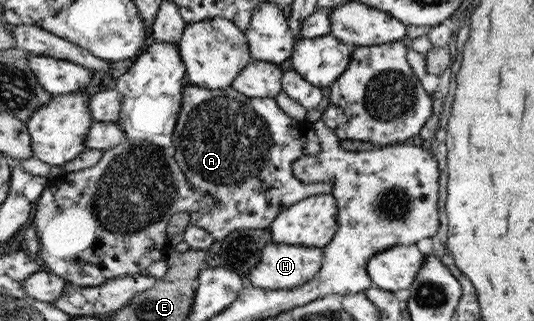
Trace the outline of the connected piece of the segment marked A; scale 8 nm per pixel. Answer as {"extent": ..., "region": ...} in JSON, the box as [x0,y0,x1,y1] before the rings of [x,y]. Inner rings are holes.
{"extent":[174,83,334,241],"region":[[[186,83],[183,93],[183,105],[180,106],[178,125],[176,125],[174,132],[174,145],[176,149],[175,159],[186,173],[188,183],[190,183],[192,187],[198,189],[198,191],[204,191],[204,193],[212,195],[214,201],[216,201],[216,204],[214,204],[212,208],[202,208],[197,212],[193,212],[189,223],[206,230],[215,241],[222,241],[222,239],[225,239],[227,235],[230,235],[230,233],[236,231],[236,229],[269,228],[271,223],[275,221],[275,218],[280,215],[280,212],[286,210],[288,206],[294,205],[294,203],[312,195],[332,194],[332,190],[334,189],[330,182],[304,183],[300,178],[296,178],[294,164],[306,155],[312,156],[320,154],[323,151],[322,142],[319,136],[314,133],[313,125],[310,125],[310,139],[308,139],[308,125],[306,125],[306,121],[296,121],[296,119],[288,117],[288,115],[276,105],[274,98],[252,98],[231,87],[223,90],[213,90],[212,88],[192,86]]]}

